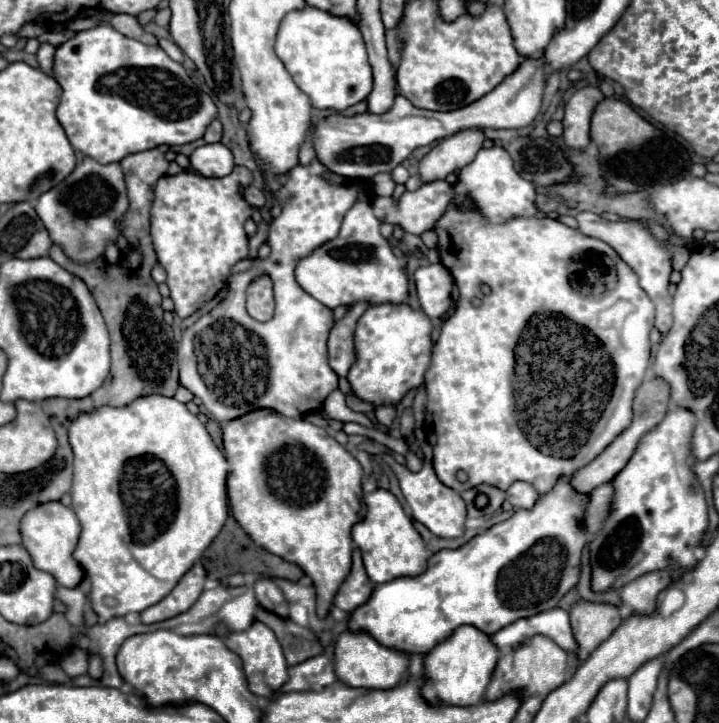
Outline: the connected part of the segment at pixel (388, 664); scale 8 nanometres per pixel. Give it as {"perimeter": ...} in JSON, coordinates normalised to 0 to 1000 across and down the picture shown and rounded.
{"perimeter":[[[474,874],[466,888],[466,932],[469,941],[488,952],[522,952],[522,954],[541,954],[549,952],[558,938],[566,932],[569,907],[552,899],[541,899],[519,885],[508,874]]]}

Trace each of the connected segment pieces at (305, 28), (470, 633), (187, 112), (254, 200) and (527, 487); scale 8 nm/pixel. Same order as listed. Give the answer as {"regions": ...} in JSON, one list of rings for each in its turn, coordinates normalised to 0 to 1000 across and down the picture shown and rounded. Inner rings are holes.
{"regions":[[[[435,8],[402,17],[394,25],[382,58],[382,75],[441,152],[477,155],[508,138],[519,122],[516,91],[508,77],[508,58],[502,55],[499,39],[483,25],[466,25]]],[[[641,866],[636,869],[619,888],[608,891],[594,907],[591,907],[591,924],[588,924],[588,949],[586,963],[599,976],[658,976],[666,974],[675,963],[675,952],[683,941],[686,924],[691,918],[691,896],[680,885],[677,877],[658,866]]],[[[152,33],[107,44],[99,55],[79,64],[71,105],[85,119],[79,166],[85,169],[99,202],[140,227],[166,224],[179,213],[218,205],[224,199],[249,202],[268,196],[282,188],[291,169],[302,160],[293,133],[271,122],[252,89],[241,86],[221,64],[177,53]]],[[[346,257],[346,260],[341,263],[341,274],[344,274],[346,282],[355,282],[355,285],[360,285],[360,288],[369,282],[366,266],[363,266],[360,260],[355,260],[355,257]]],[[[716,667],[705,678],[705,692],[711,694],[711,700],[716,705],[722,705],[722,703],[739,705],[744,700],[744,694],[750,692],[750,683],[747,683],[747,678],[739,669],[733,669],[733,667]]]]}

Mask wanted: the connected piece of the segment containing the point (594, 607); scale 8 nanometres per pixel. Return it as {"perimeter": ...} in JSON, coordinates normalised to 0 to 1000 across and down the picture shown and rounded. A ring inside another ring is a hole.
{"perimeter":[[[803,833],[794,841],[794,869],[803,885],[803,913],[811,918],[822,902],[841,888],[853,871],[864,863],[864,852],[858,838],[850,835],[822,835],[822,833]]]}

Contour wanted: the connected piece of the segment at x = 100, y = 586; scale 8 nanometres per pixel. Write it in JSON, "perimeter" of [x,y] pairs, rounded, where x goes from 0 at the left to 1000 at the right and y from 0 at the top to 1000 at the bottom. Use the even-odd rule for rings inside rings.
{"perimeter":[[[221,545],[191,550],[188,556],[182,556],[174,564],[143,562],[143,564],[127,570],[127,573],[113,573],[96,592],[96,611],[99,611],[102,628],[104,628],[99,703],[102,703],[102,708],[107,711],[110,722],[113,722],[113,741],[110,741],[110,752],[102,763],[102,772],[113,780],[113,786],[118,791],[118,799],[127,805],[124,835],[127,835],[129,846],[135,849],[138,863],[146,863],[146,860],[152,860],[163,852],[174,852],[179,846],[199,846],[202,841],[227,830],[243,813],[249,799],[277,775],[277,769],[296,750],[296,744],[305,739],[305,733],[310,730],[310,725],[318,714],[316,675],[313,675],[318,647],[316,647],[313,631],[299,617],[299,611],[288,600],[285,589],[277,584],[277,578],[271,573],[266,573],[257,559],[246,556],[243,550],[232,550],[232,548],[221,548]]]}

